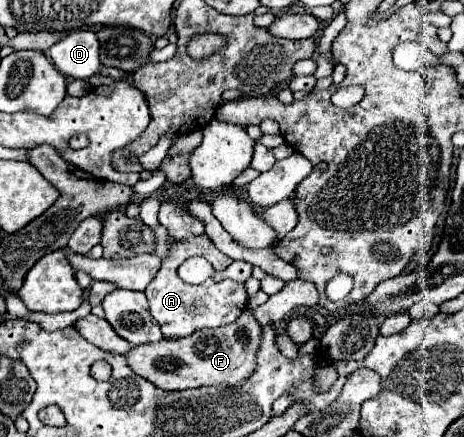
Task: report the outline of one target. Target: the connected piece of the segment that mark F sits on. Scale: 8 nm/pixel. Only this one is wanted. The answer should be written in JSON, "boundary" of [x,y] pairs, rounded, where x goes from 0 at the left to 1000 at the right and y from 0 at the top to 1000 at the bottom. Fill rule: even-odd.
{"boundary":[[[530,705],[517,728],[491,746],[440,751],[422,764],[379,778],[345,778],[289,792],[272,819],[284,847],[349,892],[405,892],[431,883],[513,883],[552,847],[552,801],[560,792],[565,746]]]}

